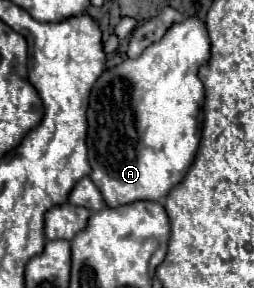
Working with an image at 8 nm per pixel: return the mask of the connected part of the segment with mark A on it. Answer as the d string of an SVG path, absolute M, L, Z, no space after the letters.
M188 16L182 22L176 22L170 26L170 30L164 34L164 38L152 46L148 46L138 58L128 58L122 64L114 66L114 68L106 68L102 72L102 76L96 80L96 84L92 86L90 92L90 102L88 102L88 160L92 166L92 174L90 178L94 178L94 184L98 186L98 190L102 190L102 196L106 200L108 206L114 206L114 202L134 202L134 198L150 198L150 200L162 200L172 188L174 182L178 182L178 178L182 178L182 174L186 174L186 170L190 168L190 162L194 160L194 154L198 150L198 142L200 142L200 134L202 134L202 104L204 104L204 86L198 78L198 70L200 66L208 64L210 60L210 38L206 32L206 24L196 18L196 16Z

